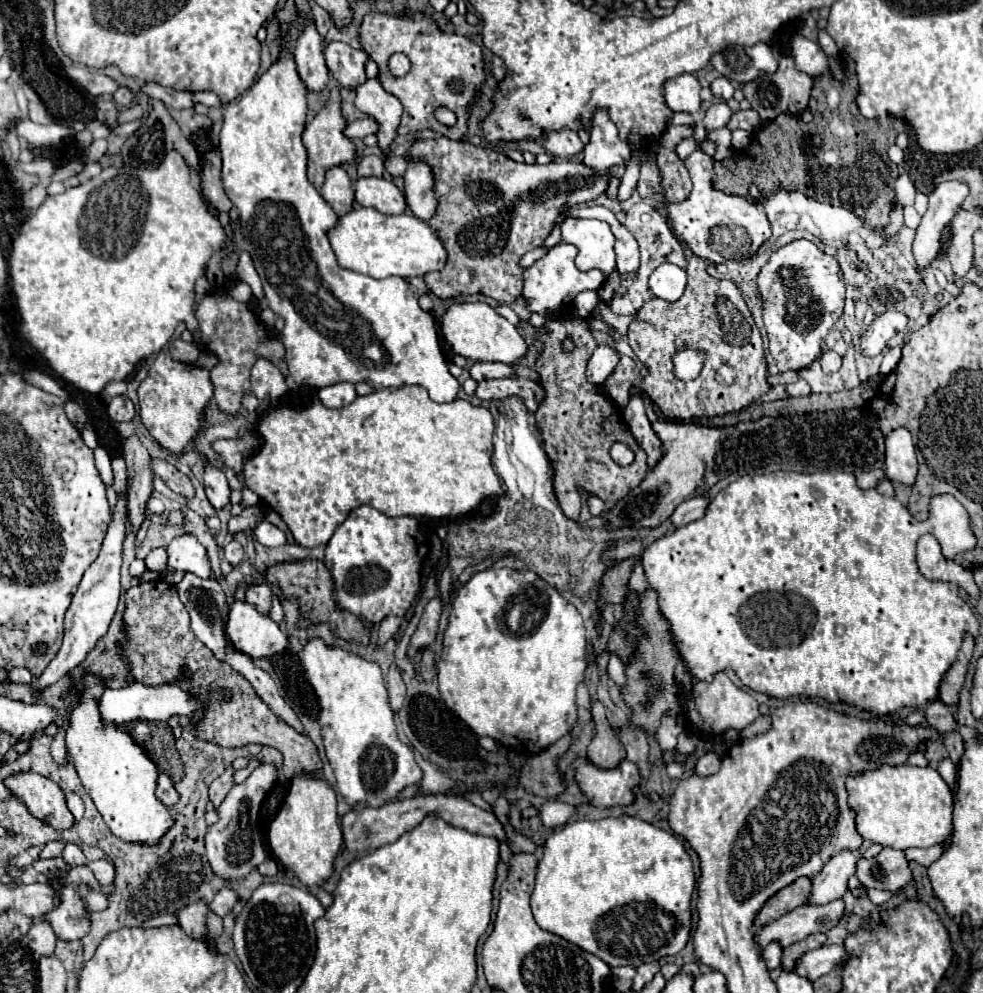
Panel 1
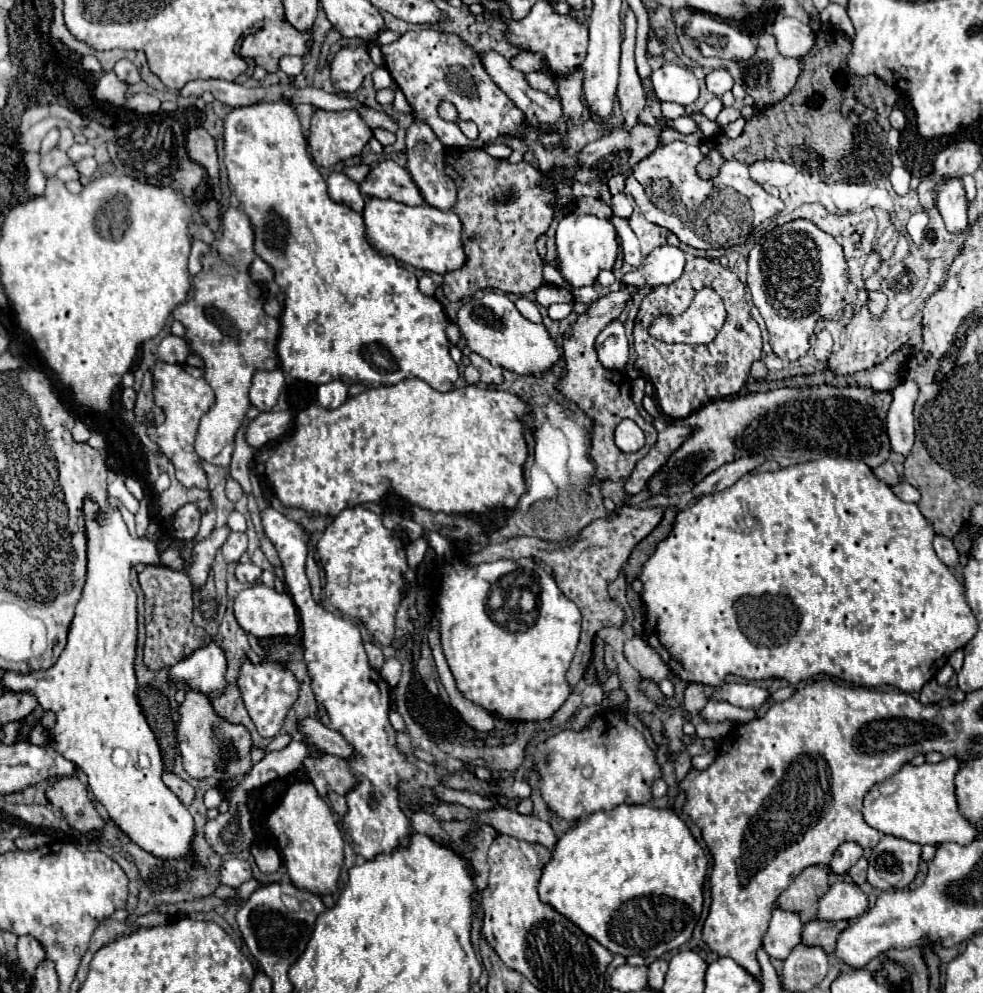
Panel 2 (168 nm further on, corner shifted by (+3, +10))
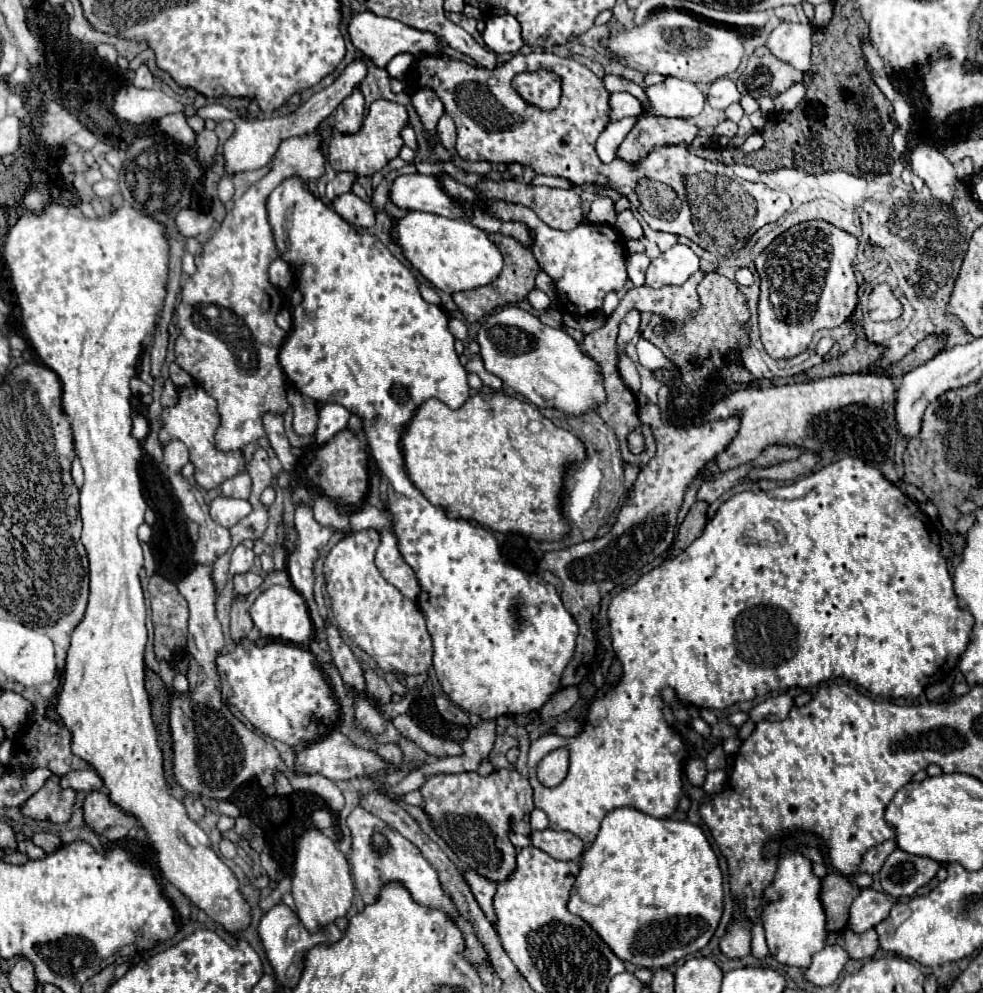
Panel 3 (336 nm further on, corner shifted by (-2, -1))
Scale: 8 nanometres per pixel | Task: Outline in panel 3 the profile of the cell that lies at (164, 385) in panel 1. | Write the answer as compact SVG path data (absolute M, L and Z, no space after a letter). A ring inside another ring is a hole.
M185 387L179 389L179 401L177 405L163 409L163 429L159 433L161 443L167 443L169 439L181 439L189 447L191 463L195 465L195 481L203 489L215 489L225 479L241 473L245 469L245 457L243 451L219 451L215 447L215 431L219 427L219 413L217 413L217 401L205 393L201 387Z

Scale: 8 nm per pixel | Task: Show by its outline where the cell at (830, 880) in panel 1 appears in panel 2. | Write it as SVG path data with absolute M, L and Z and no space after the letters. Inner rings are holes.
M844 842L836 848L834 852L834 858L830 862L830 872L832 874L846 874L862 856L862 848L854 842Z

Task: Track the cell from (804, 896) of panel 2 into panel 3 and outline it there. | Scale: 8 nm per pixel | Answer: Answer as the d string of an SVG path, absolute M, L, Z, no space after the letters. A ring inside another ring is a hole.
M829 873L823 877L823 907L827 911L827 931L845 931L849 919L849 907L853 899L861 893L857 885L853 885L841 873Z

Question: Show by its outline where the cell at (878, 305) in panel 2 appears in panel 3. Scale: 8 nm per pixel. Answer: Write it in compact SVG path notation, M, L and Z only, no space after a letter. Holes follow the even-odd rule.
M887 283L873 287L873 291L869 293L867 309L869 309L871 319L875 319L875 321L891 321L901 315L901 303L893 295L893 291Z

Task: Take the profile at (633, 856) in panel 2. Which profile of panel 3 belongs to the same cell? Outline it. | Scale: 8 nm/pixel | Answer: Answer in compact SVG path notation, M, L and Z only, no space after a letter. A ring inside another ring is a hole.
M621 807L611 811L603 823L601 823L601 831L595 839L595 843L591 843L591 847L583 853L581 857L581 871L577 875L573 893L571 893L571 901L567 905L567 909L583 919L587 919L587 923L591 923L591 927L595 927L595 931L601 935L601 939L611 947L611 951L623 959L629 961L637 967L647 967L647 969L661 969L661 967L669 967L671 963L679 961L697 953L699 949L707 947L707 943L711 941L715 929L719 927L721 915L723 915L723 873L719 869L719 859L715 855L715 851L711 849L711 843L707 841L703 829L699 825L693 825L689 821L675 821L675 819L655 819L651 815L645 815L633 807Z

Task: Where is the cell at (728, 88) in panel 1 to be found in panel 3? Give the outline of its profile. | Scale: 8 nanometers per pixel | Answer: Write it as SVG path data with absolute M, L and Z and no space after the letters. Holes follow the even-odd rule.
M721 77L715 83L711 83L707 99L709 99L711 107L715 107L715 109L727 109L731 103L739 101L741 95L739 95L739 91L737 91L737 87L735 87L735 83L731 79Z

